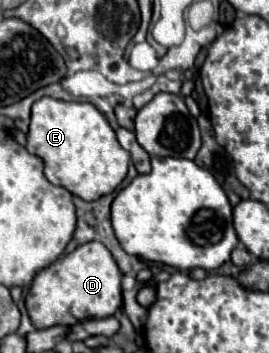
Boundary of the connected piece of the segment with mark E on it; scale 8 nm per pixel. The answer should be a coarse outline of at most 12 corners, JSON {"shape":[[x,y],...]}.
{"shape":[[42,97],[26,149],[84,201],[124,181],[130,155],[92,103]]}

